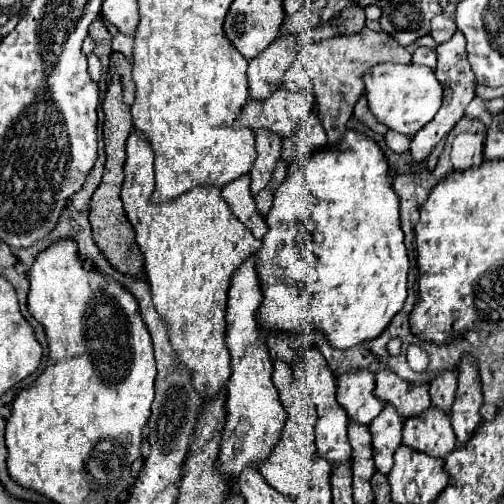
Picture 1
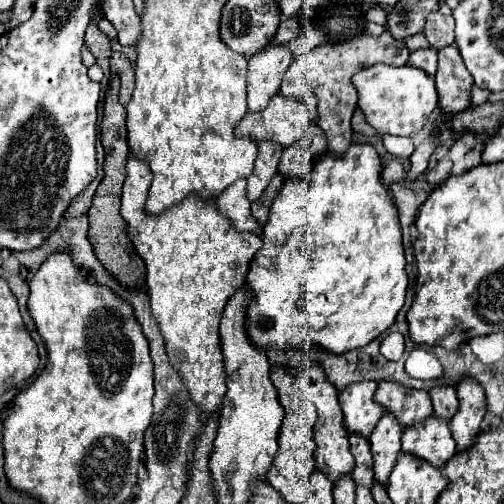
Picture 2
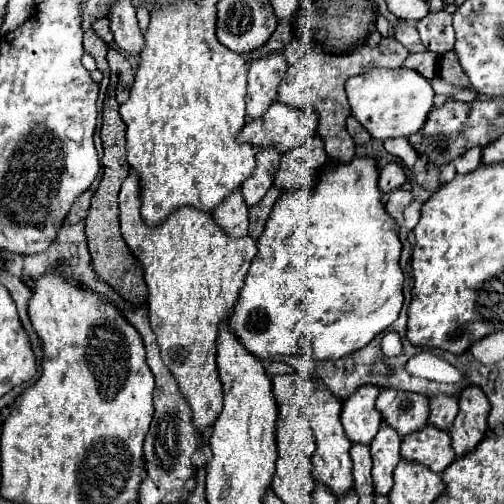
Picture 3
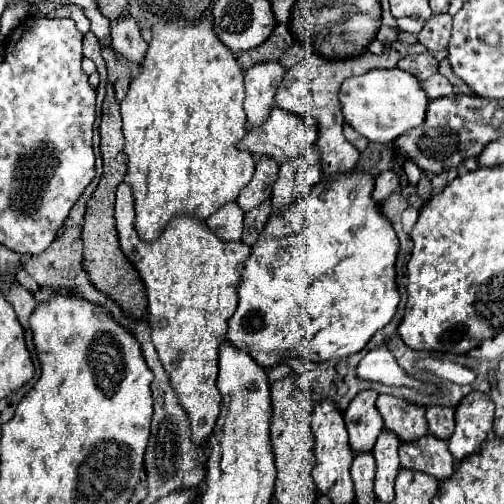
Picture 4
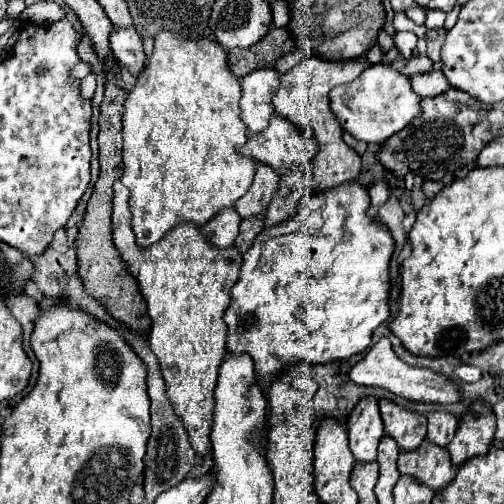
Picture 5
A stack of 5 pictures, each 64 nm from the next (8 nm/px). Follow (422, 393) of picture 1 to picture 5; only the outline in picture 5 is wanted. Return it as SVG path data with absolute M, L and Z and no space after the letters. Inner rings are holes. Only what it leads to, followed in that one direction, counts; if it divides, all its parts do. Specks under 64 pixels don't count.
M380 400L384 432L396 440L398 448L412 452L426 438L426 416L410 412L390 400Z

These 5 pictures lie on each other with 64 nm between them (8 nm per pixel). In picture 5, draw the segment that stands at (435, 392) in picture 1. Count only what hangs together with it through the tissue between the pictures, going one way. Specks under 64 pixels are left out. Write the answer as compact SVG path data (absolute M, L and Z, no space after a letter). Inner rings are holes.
M430 412L428 414L428 434L426 438L440 448L446 448L458 428L458 420L448 412Z

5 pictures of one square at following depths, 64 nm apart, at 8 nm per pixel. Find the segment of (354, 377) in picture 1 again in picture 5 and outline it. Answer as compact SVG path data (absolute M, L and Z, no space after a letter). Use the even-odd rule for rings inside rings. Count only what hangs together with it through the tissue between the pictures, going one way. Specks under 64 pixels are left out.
M376 398L360 400L360 404L354 408L354 412L348 418L348 434L354 458L362 464L374 462L380 438L384 436L384 426L380 420Z

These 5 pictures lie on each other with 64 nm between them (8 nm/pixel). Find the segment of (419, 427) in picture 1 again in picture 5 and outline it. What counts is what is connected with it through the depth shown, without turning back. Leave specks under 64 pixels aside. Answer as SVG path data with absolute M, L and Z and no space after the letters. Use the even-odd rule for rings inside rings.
M428 440L412 452L400 452L398 470L404 476L416 478L420 484L428 484L428 488L436 492L444 490L456 476L456 468L450 464L450 454Z

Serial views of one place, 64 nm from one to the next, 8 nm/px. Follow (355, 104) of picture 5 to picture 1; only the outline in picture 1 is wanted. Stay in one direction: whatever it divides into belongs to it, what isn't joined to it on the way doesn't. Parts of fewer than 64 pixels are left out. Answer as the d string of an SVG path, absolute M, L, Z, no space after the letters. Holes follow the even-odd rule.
M376 64L372 72L362 76L362 82L364 82L364 96L368 100L368 108L374 114L374 118L386 128L410 138L436 116L442 104L442 88L434 72L426 66Z

